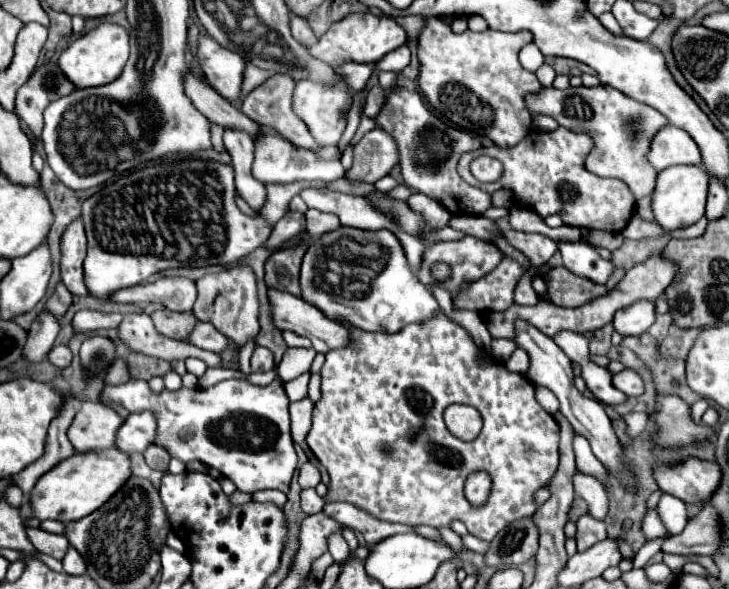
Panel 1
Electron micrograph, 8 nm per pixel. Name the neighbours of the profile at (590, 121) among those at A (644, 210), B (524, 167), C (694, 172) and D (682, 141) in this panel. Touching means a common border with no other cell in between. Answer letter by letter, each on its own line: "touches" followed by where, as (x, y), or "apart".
A: touches (644, 196)
B: touches (593, 172)
C: touches (655, 182)
D: touches (649, 149)

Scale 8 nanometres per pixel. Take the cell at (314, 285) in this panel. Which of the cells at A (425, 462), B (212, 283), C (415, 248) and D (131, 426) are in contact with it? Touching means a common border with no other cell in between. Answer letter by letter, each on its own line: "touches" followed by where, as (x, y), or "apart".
A: touches (395, 332)
B: apart
C: touches (404, 253)
D: apart

